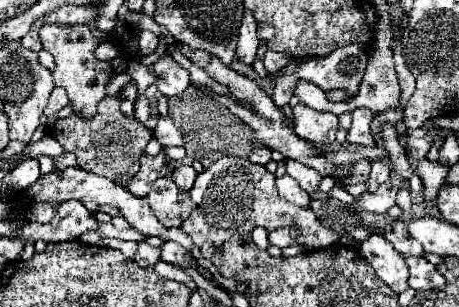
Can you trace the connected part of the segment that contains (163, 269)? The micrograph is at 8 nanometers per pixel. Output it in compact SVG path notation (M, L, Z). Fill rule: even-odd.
M159 262L159 264L155 264L153 268L155 268L155 272L157 272L159 276L163 276L165 279L183 282L183 284L189 286L191 290L199 290L197 284L193 282L193 278L191 278L183 268L179 268L179 266L173 266L173 264L167 264L167 262Z

